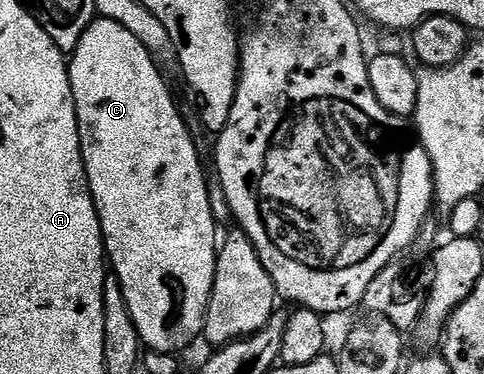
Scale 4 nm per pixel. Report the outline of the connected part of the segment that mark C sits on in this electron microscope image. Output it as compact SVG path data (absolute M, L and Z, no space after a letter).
M97 18L92 21L90 27L82 34L76 51L71 53L68 65L68 77L72 83L74 94L74 106L80 123L80 145L82 146L82 158L84 169L88 175L88 189L92 192L92 201L96 207L96 213L102 226L104 235L104 251L107 263L111 271L120 279L122 294L126 298L126 306L134 318L134 326L138 326L138 334L141 341L151 351L170 352L180 354L183 348L188 348L197 339L201 339L204 330L204 315L210 302L210 294L214 286L214 274L216 273L216 254L218 251L218 226L212 217L210 210L210 198L208 197L208 181L206 168L200 165L200 156L196 153L197 141L189 132L185 117L176 109L176 100L160 73L161 65L157 63L151 52L126 30L126 26L118 26L118 22Z

